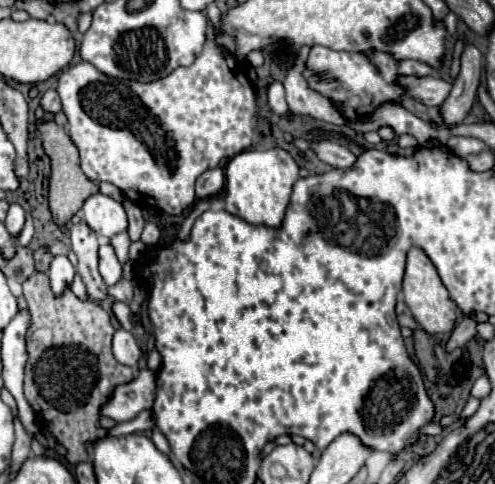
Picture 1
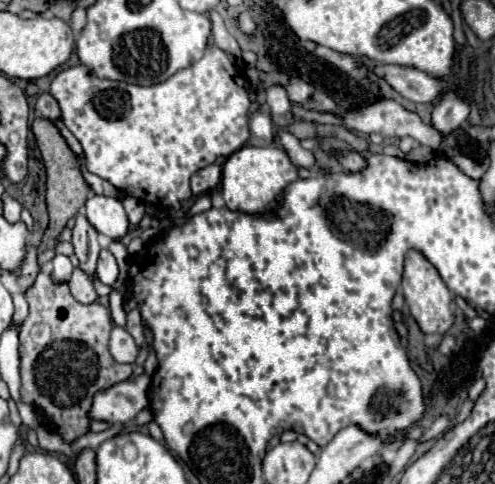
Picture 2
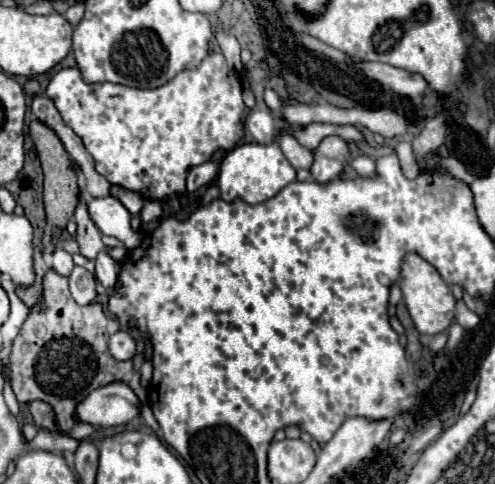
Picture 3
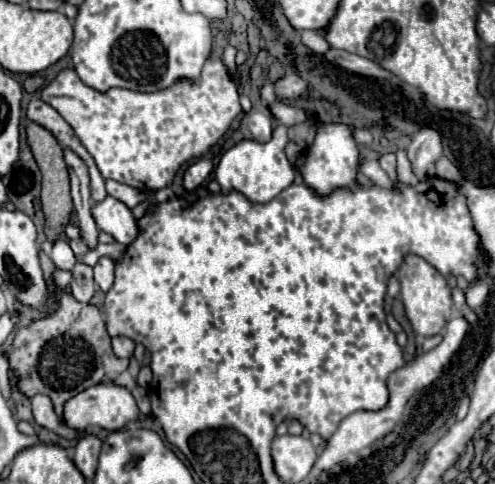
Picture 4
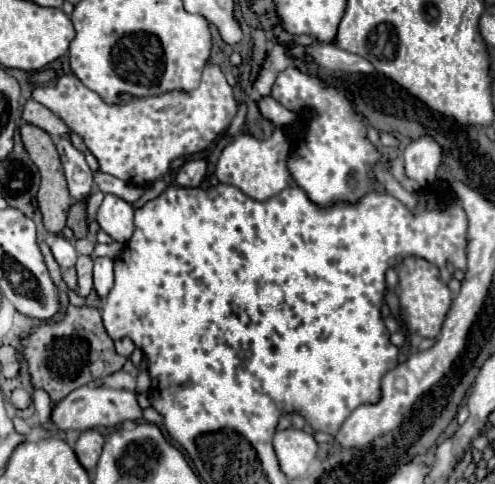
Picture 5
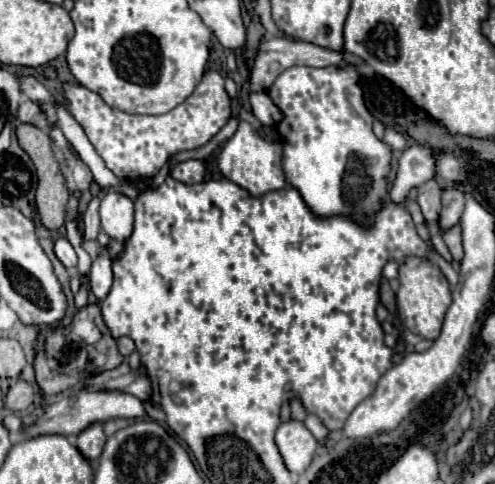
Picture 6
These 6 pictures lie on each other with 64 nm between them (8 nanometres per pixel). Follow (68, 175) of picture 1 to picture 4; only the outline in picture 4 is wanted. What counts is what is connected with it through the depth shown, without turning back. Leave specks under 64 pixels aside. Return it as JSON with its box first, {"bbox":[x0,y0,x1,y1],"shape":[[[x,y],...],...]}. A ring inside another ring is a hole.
{"bbox":[26,122,74,242],"shape":[[[30,122],[26,126],[26,134],[28,134],[28,144],[32,148],[32,154],[40,166],[40,172],[42,172],[42,210],[46,216],[44,234],[46,234],[48,242],[56,242],[74,212],[74,204],[72,204],[72,196],[70,196],[68,168],[64,164],[64,150],[58,144],[58,140],[44,126],[40,126],[36,122]]]}

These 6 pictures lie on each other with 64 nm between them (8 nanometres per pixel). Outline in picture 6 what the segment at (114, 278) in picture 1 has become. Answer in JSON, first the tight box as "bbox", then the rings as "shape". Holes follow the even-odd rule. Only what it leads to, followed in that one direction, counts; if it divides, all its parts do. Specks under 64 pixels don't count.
{"bbox":[90,254,112,300],"shape":[[[100,254],[90,268],[90,288],[98,300],[104,300],[112,288],[112,260],[108,254]]]}

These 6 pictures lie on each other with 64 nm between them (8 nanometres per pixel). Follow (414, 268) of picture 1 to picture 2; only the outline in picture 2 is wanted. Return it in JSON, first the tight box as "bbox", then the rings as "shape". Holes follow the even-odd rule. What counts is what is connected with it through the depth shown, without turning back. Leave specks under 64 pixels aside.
{"bbox":[402,250,456,334],"shape":[[[410,250],[406,254],[404,276],[402,276],[402,292],[404,292],[406,304],[410,306],[410,314],[414,316],[414,320],[418,322],[418,326],[424,334],[446,334],[452,328],[454,318],[456,318],[454,296],[450,294],[450,290],[442,282],[438,270],[418,250]]]}

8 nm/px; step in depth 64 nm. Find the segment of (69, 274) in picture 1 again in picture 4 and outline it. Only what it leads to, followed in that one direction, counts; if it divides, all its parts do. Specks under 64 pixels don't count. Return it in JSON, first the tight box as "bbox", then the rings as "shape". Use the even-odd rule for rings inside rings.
{"bbox":[50,240,76,270],"shape":[[[56,240],[54,242],[52,252],[50,252],[50,258],[56,264],[56,268],[60,268],[60,270],[72,270],[74,264],[76,264],[74,254],[72,254],[68,242],[64,242],[64,240]]]}

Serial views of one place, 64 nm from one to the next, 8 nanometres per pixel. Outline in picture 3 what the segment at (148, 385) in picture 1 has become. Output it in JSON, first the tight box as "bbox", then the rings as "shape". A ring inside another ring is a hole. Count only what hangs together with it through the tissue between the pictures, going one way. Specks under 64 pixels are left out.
{"bbox":[76,382,140,426],"shape":[[[112,382],[78,404],[76,418],[94,426],[124,426],[140,414],[140,400],[136,392],[124,382]]]}

